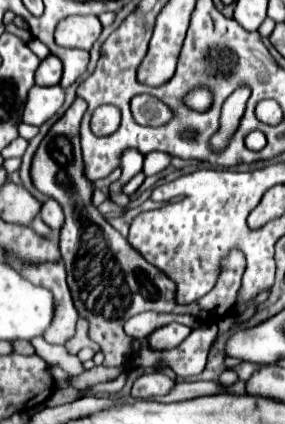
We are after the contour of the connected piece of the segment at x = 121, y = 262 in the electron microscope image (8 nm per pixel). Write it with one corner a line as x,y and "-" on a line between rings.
76,98
76,102
66,110
66,114
50,128
50,132
46,134
46,138
42,140
38,152
34,154
32,160
32,182
34,186
46,194
52,196
54,200
60,202
62,210
64,210
64,226
60,230
60,252
62,252
62,260
68,272
68,286
74,298
74,306
80,312
82,318
86,318
90,322
90,338
100,344
100,350
104,352
104,366
126,366
128,360
134,356
132,350
132,338
126,336
124,332
124,322
144,310
160,310
160,312
180,312
180,314
192,314
198,320
220,320
226,314
230,314
234,310
234,304
238,300
240,288
242,288
242,274
244,274
244,258
242,254
238,254
238,250
234,250
232,256
228,256
222,262
222,272
217,280
216,285
204,298
200,298
192,304
178,304
176,302
176,284
156,266
152,266
150,262
144,260
144,256
134,250
126,238
108,224
108,220
100,214
100,210
92,204
92,192
94,192
94,182
86,178
84,174
84,160
82,160
82,152
80,152
80,120
86,112
86,102

